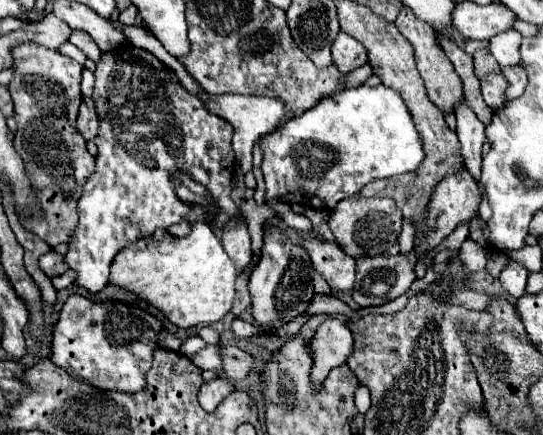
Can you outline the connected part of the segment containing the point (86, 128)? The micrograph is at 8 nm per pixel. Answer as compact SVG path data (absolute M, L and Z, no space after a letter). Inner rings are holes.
M84 98L80 104L80 114L78 114L78 130L82 132L82 136L86 140L94 140L98 134L98 114L94 110L94 100L92 98Z

